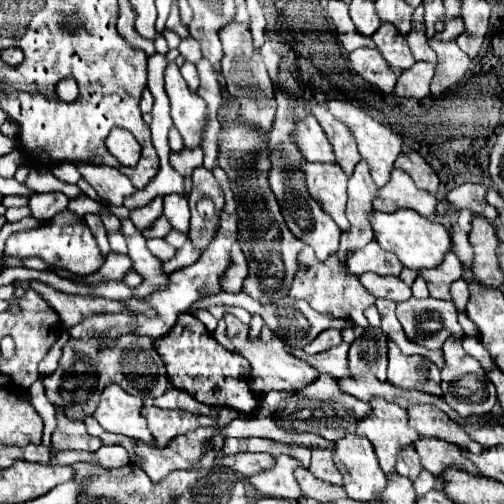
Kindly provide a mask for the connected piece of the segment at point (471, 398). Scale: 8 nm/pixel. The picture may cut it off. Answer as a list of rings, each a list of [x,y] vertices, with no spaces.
[[[450,335],[442,351],[444,351],[444,367],[442,367],[444,401],[448,405],[452,403],[452,409],[456,409],[458,413],[464,413],[464,417],[468,417],[468,413],[476,413],[476,415],[490,413],[496,403],[496,389],[492,381],[488,381],[482,365],[462,349],[462,339]]]

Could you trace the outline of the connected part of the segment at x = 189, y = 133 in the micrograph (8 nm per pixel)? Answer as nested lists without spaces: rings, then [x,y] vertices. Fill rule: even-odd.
[[[176,65],[164,71],[166,93],[172,105],[172,121],[184,139],[184,147],[194,149],[200,145],[208,121],[208,105],[196,91],[190,91]]]

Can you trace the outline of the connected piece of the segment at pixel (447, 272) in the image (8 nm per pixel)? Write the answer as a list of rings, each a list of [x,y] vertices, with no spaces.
[[[448,253],[448,257],[444,257],[442,265],[438,265],[436,269],[424,269],[424,271],[420,271],[420,275],[426,279],[430,297],[442,299],[442,301],[452,301],[450,287],[454,281],[458,281],[462,277],[462,265],[454,253]]]

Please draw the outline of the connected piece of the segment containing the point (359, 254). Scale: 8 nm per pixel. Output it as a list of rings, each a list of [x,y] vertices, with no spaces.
[[[370,241],[364,249],[352,249],[346,261],[346,267],[356,275],[366,271],[378,275],[398,275],[402,271],[402,265],[400,261],[396,261],[396,255],[384,251],[376,241]]]

